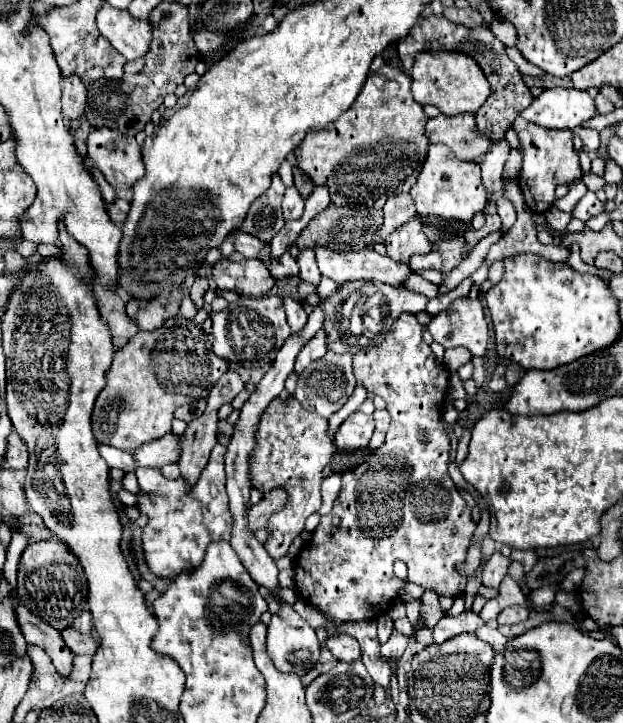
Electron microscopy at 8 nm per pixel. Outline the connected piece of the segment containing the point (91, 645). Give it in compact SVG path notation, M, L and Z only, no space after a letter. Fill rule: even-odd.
M65 629L63 633L63 641L65 645L75 653L75 655L93 655L99 639L95 639L95 631L87 633L87 635L79 635L79 631L75 629Z

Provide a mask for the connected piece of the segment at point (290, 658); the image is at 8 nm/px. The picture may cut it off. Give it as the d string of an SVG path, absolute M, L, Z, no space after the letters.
M273 593L273 597L275 597L275 601L281 603L281 609L279 609L279 613L275 613L271 617L271 623L267 627L267 653L279 671L283 671L283 673L295 671L299 677L303 677L309 669L315 667L321 645L317 641L313 627L305 619L301 619L297 615L297 611L293 611L293 607L285 599L281 599L277 593Z

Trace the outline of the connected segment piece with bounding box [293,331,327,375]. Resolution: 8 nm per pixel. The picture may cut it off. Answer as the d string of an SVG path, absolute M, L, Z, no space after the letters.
M317 331L315 333L315 339L311 339L309 343L303 345L303 351L299 351L297 359L295 359L295 375L301 375L303 369L307 365L311 365L315 359L321 359L325 353L327 353L327 343L325 343L325 335L323 331Z

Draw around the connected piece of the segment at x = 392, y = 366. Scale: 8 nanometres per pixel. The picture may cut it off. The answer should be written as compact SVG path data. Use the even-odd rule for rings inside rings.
M403 313L403 315L391 325L391 329L389 329L389 333L387 333L387 337L383 339L381 345L377 345L377 347L373 347L373 349L367 349L367 351L357 351L357 353L353 355L353 373L355 373L357 385L367 387L367 391L371 391L371 393L375 393L375 395L379 395L379 397L383 397L383 399L387 401L387 411L391 413L391 427L389 427L389 431L387 431L387 441L385 441L383 447L379 447L377 451L373 451L373 453L369 455L369 459L367 459L365 463L361 463L359 467L343 473L343 487L341 487L341 491L339 491L339 495L337 495L337 499L335 499L333 511L331 511L329 515L321 517L317 529L313 531L311 539L305 543L303 551L301 551L299 557L297 557L297 569L295 569L295 587L297 587L297 591L301 591L301 597L303 597L305 601L309 601L313 607L321 609L321 611L331 619L333 625L341 625L341 623L347 623L347 621L377 619L377 615L385 615L385 613L393 607L393 603L395 603L395 599L399 597L399 591L401 591L401 587L403 587L405 583L417 583L417 585L421 585L425 591L433 591L433 593L437 593L439 597L443 597L443 595L459 597L459 595L465 591L465 585L467 585L467 577L459 575L457 565L465 563L465 559L467 559L467 547L469 547L469 541L471 541L471 537L473 537L473 531L475 531L477 523L471 519L471 509L467 507L465 499L459 495L455 483L451 481L451 477L449 477L449 473L447 473L447 461L449 461L449 451L451 451L451 447L449 447L447 433L445 433L445 429L443 429L441 409L443 409L445 395L447 395L447 389L449 389L449 373L447 373L447 369L433 357L429 345L427 345L427 343L423 341L423 337L421 337L421 333L423 333L423 327L421 327L419 321L415 319L415 315ZM333 517L339 517L339 519L341 519L341 525L339 525L339 529L335 529L335 531L331 529L331 519L333 519ZM395 559L405 561L407 567L409 567L409 575L407 575L405 581L401 581L401 579L395 577L395 573L393 573L393 563L395 563Z

